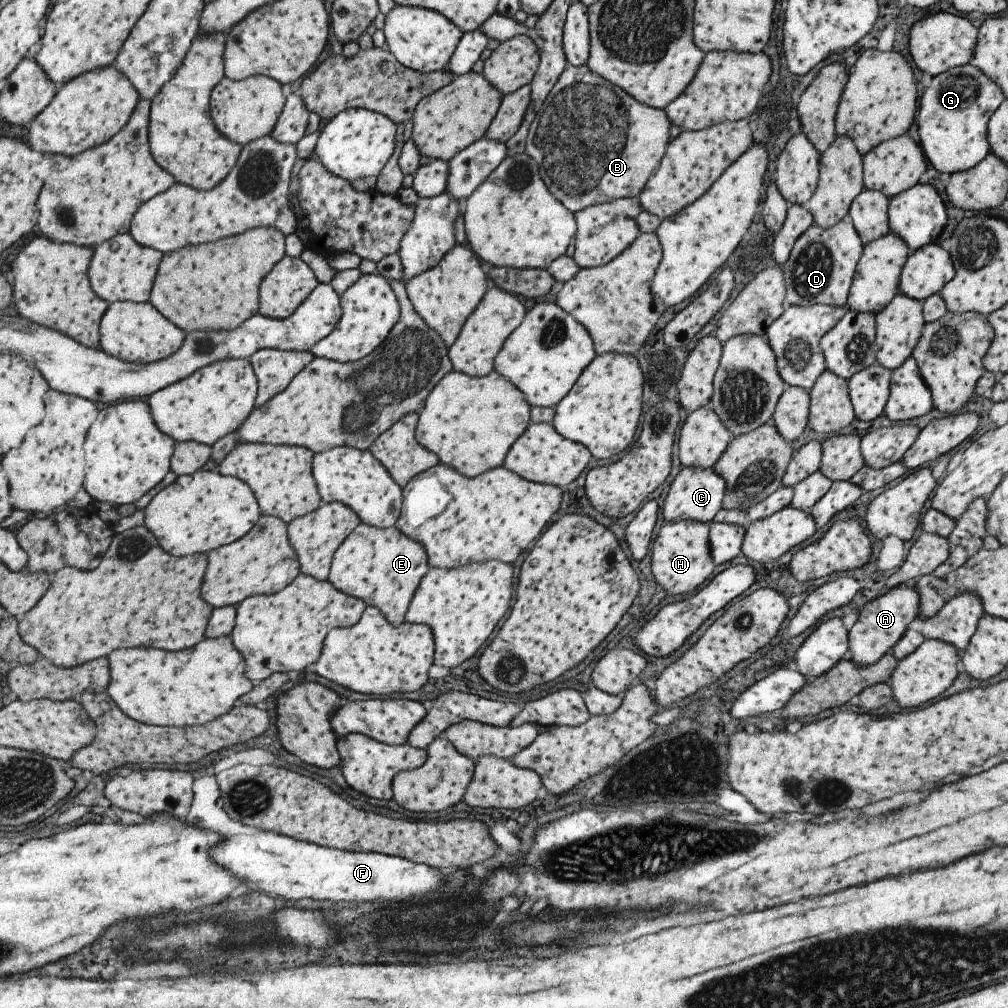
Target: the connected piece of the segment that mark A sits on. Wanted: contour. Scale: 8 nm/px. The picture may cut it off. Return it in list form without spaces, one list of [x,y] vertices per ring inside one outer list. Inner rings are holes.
[[[907,583],[899,584],[880,597],[868,601],[859,613],[859,619],[849,630],[849,649],[857,665],[871,665],[880,660],[902,638],[908,623],[920,617],[919,592]]]

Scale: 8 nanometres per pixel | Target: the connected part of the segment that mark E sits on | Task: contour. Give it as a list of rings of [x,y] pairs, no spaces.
[[[360,524],[338,547],[327,578],[340,592],[379,608],[391,625],[406,622],[410,601],[428,572],[428,555],[423,544],[406,536],[396,525],[378,528]]]

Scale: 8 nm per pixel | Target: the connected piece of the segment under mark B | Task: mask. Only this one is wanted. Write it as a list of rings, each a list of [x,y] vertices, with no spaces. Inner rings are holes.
[[[567,64],[558,82],[551,88],[547,99],[534,115],[525,142],[525,152],[539,164],[539,171],[546,188],[570,212],[575,213],[595,204],[638,197],[665,155],[666,147],[672,139],[671,125],[672,122],[665,110],[642,104],[623,88],[593,73],[587,65]]]

